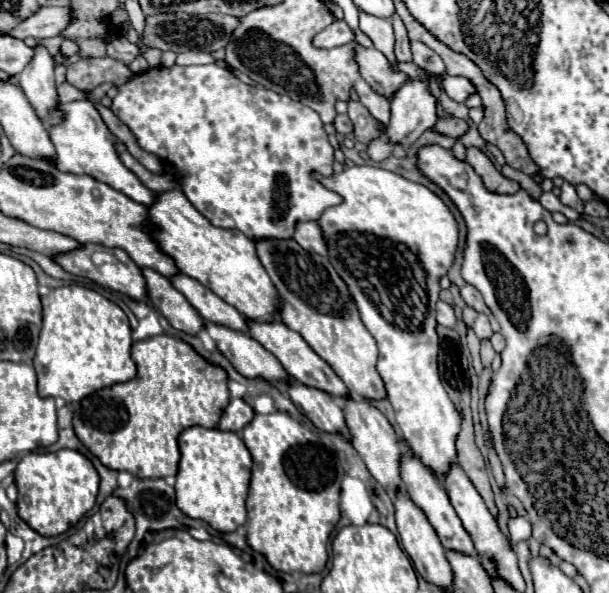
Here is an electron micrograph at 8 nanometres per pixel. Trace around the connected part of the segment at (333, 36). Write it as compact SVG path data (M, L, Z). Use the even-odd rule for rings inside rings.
M334 21L320 35L316 35L316 47L340 47L354 41L354 31L346 21Z

